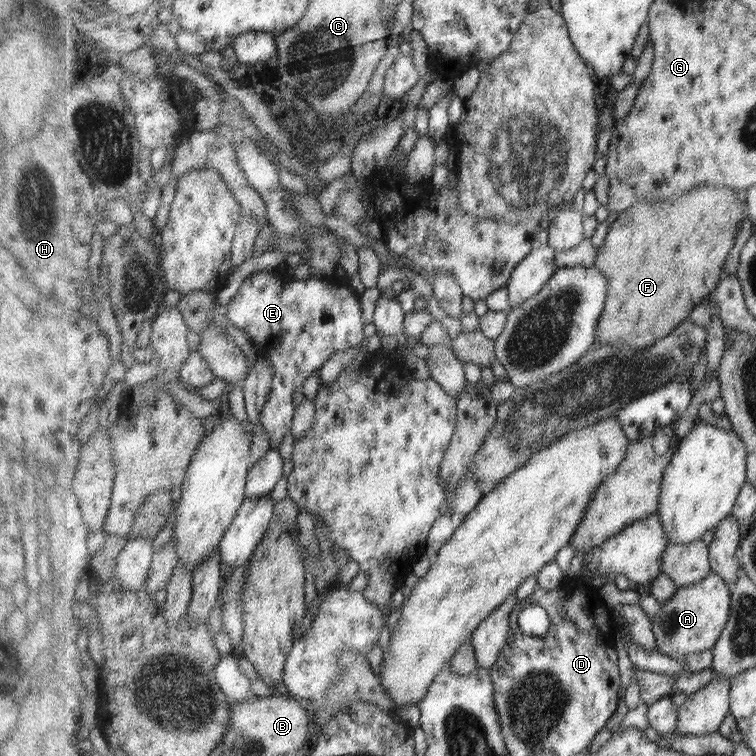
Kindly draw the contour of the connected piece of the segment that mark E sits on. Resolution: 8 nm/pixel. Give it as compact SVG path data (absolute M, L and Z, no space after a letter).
M279 267L271 270L259 270L249 276L233 301L227 306L226 316L235 327L245 330L249 334L253 345L257 348L258 356L266 358L272 365L274 375L267 400L260 414L260 422L269 433L272 442L271 448L277 449L281 438L292 430L292 420L296 414L296 408L293 406L295 392L299 392L303 388L305 380L311 374L316 374L316 371L333 354L359 349L365 343L363 328L366 325L366 318L363 317L361 298L359 294L351 290L348 278L318 279L311 275L306 280L295 280L283 267Z

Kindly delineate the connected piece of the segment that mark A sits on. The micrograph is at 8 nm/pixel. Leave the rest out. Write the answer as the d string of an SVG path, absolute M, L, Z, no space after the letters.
M715 571L706 579L689 587L678 588L673 598L663 603L661 616L651 617L654 635L658 641L656 650L681 660L691 652L711 650L729 622L732 608L732 589Z

